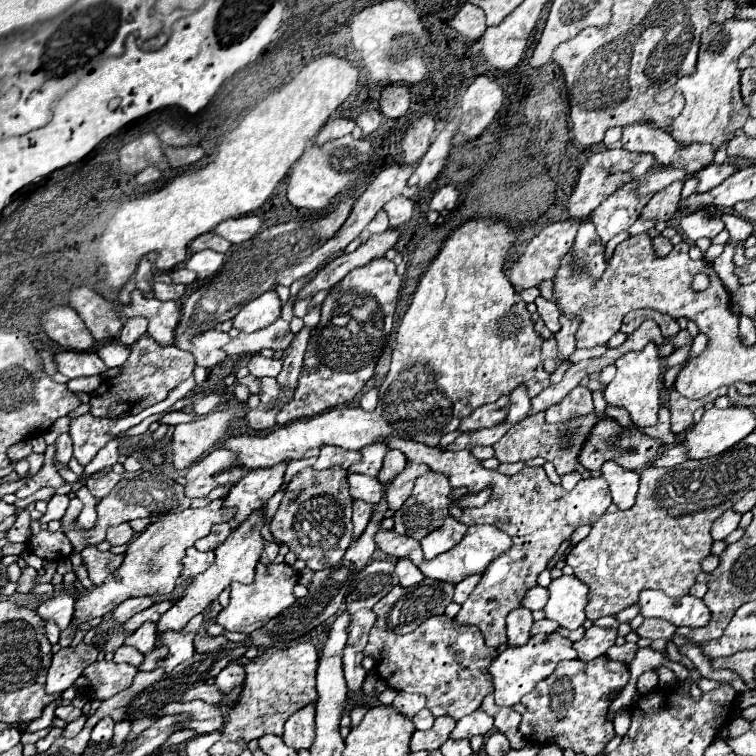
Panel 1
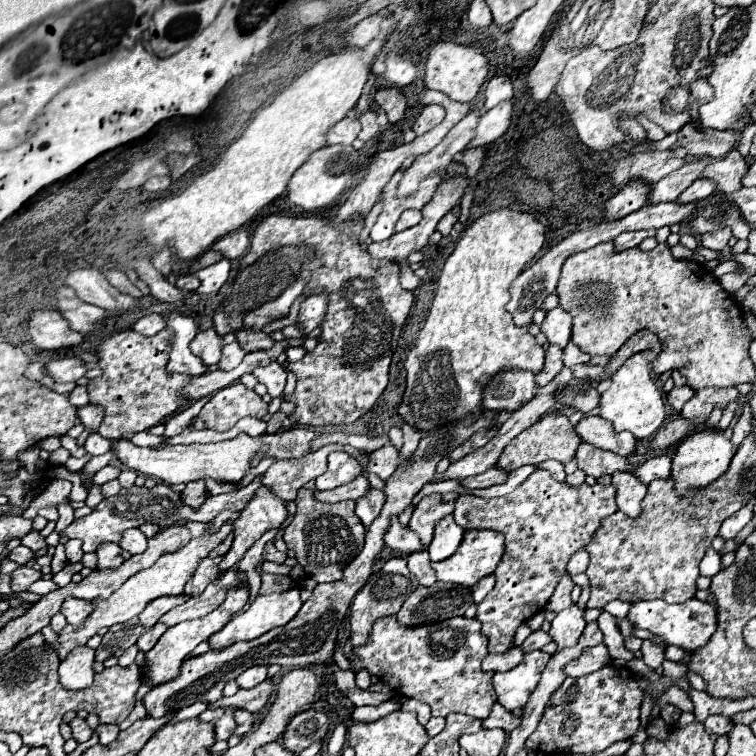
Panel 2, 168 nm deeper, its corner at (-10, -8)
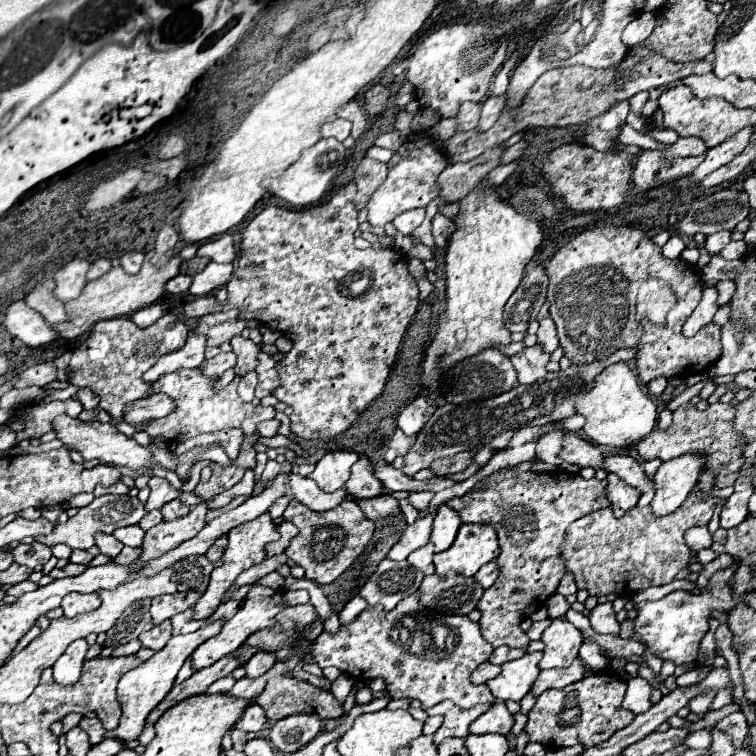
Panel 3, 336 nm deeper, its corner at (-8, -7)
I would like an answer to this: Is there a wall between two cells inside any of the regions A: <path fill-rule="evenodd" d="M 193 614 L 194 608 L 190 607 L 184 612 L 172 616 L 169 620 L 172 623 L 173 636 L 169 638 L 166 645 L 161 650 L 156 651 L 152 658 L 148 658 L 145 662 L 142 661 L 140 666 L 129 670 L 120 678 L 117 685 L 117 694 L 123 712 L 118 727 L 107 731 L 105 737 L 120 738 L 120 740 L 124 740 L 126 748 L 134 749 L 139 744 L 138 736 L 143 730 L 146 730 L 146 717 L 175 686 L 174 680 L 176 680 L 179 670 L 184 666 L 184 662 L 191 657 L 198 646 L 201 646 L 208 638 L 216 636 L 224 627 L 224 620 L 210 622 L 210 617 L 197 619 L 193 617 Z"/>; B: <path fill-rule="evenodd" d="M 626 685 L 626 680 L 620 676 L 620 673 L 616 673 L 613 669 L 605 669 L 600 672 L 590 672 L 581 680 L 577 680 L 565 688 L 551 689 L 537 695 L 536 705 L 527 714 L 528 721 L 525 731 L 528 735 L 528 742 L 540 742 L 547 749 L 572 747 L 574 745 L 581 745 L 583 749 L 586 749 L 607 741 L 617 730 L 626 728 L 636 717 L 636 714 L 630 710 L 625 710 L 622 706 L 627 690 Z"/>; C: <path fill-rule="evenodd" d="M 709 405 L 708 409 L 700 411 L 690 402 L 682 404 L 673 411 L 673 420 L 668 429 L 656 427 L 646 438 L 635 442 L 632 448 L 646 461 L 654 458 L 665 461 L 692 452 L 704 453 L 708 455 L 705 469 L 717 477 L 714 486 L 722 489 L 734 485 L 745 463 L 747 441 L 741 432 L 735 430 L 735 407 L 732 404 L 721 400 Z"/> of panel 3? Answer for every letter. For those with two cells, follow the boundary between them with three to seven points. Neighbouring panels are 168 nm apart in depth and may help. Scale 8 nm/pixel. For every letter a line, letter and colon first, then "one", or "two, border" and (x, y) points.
A: two, border (210, 622), (193, 631), (173, 635)
B: one
C: one

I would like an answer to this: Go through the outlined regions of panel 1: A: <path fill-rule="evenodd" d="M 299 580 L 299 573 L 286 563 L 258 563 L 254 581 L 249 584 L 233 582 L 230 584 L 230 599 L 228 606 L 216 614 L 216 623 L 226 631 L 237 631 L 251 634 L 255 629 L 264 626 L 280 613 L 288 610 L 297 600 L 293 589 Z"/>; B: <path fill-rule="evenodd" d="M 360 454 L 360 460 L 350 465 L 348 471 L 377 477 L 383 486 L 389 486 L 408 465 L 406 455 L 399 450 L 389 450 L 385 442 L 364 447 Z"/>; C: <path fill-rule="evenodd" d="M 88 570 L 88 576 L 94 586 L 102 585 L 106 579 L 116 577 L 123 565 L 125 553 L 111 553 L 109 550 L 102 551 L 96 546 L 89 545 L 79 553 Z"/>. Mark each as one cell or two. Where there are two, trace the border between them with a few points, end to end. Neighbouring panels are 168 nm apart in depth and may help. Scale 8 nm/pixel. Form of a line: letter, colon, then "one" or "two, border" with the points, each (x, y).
A: one
B: two, border (388, 449), (377, 472), (377, 476)
C: one

